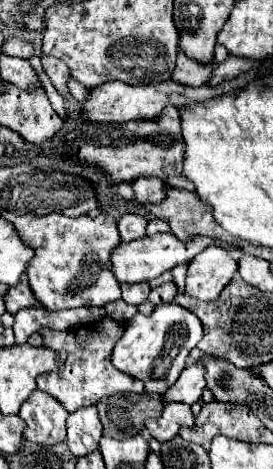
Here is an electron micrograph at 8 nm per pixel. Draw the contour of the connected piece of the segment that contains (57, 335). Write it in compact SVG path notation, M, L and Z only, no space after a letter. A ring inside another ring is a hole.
M105 317L99 323L83 325L73 331L55 331L55 329L41 329L45 345L53 351L65 351L67 361L63 373L45 373L37 379L37 389L55 397L69 413L95 405L99 399L109 397L113 393L143 393L143 383L131 375L121 373L111 363L111 351L115 343L123 335L123 323L111 317Z

